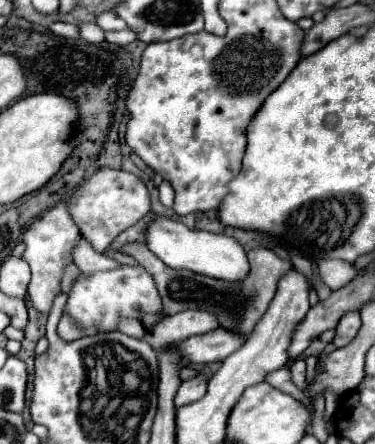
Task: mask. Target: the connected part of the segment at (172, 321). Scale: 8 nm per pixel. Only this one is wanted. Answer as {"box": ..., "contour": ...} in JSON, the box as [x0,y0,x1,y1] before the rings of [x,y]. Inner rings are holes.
{"box":[146,310,220,350],"contour":[[[186,310],[178,312],[174,316],[166,316],[162,322],[158,322],[154,328],[148,330],[146,340],[160,350],[164,344],[170,342],[182,342],[196,334],[212,332],[220,326],[216,314],[206,310]]]}

